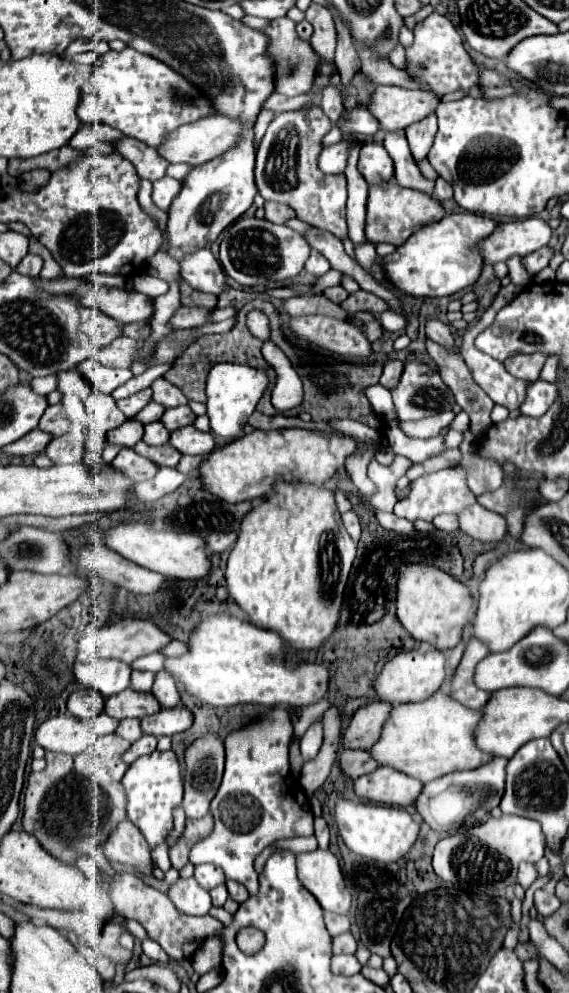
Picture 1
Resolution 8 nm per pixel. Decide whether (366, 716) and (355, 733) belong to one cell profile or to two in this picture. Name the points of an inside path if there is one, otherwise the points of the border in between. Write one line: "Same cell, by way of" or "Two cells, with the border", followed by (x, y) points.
Same cell, by way of (364, 727)

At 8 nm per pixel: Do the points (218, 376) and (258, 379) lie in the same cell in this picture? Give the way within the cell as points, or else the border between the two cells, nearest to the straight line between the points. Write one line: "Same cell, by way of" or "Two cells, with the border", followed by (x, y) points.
Same cell, by way of (248, 384)

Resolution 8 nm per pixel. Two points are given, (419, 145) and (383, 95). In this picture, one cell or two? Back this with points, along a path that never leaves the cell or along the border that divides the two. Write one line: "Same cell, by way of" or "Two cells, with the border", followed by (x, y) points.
Two cells, with the border (404, 132), (405, 129), (408, 128), (408, 126), (415, 124), (422, 118), (425, 118), (426, 116), (428, 116), (429, 113), (434, 114)

